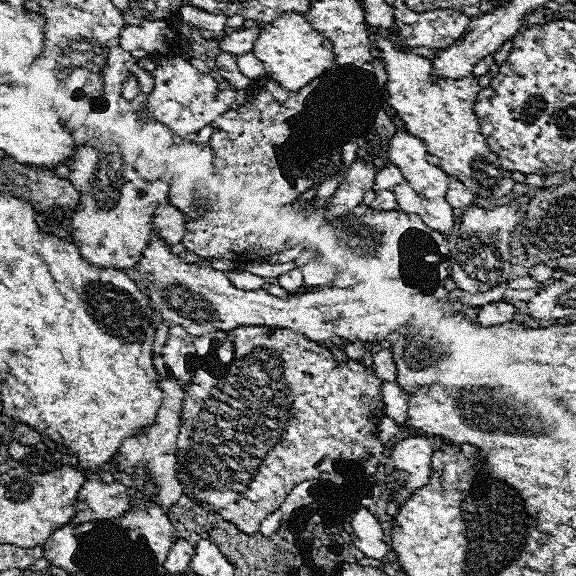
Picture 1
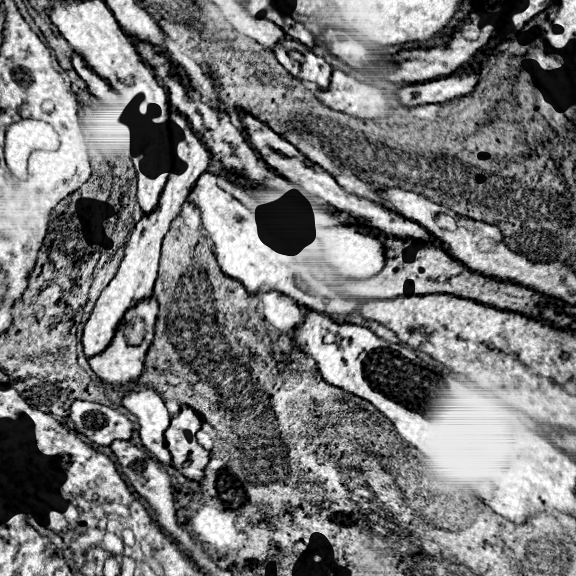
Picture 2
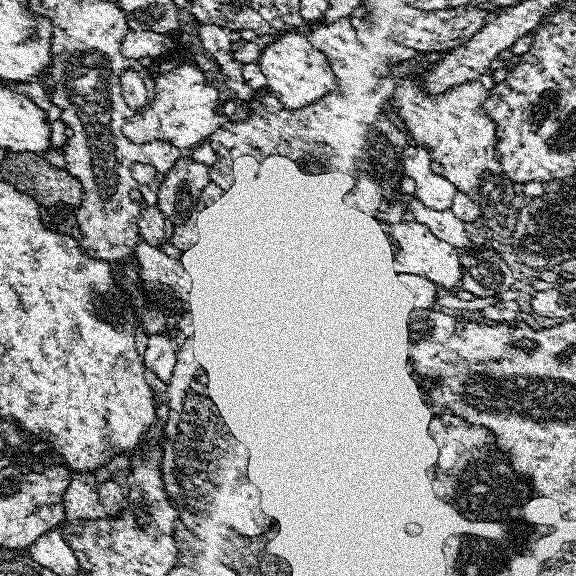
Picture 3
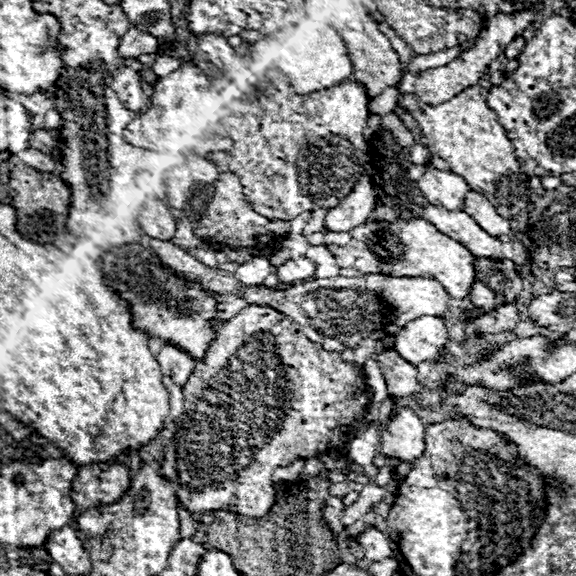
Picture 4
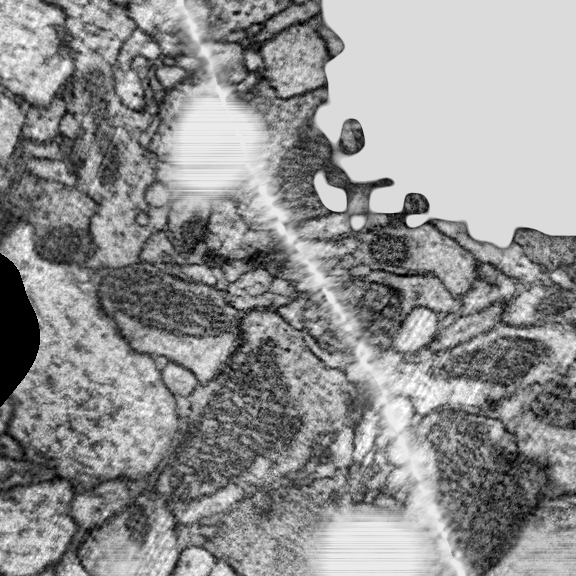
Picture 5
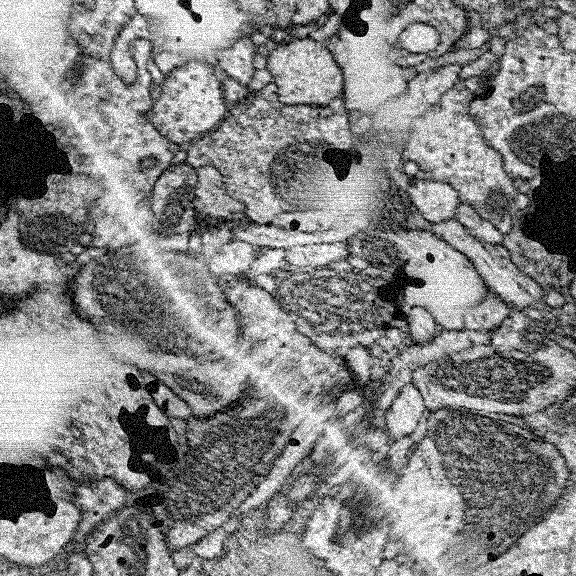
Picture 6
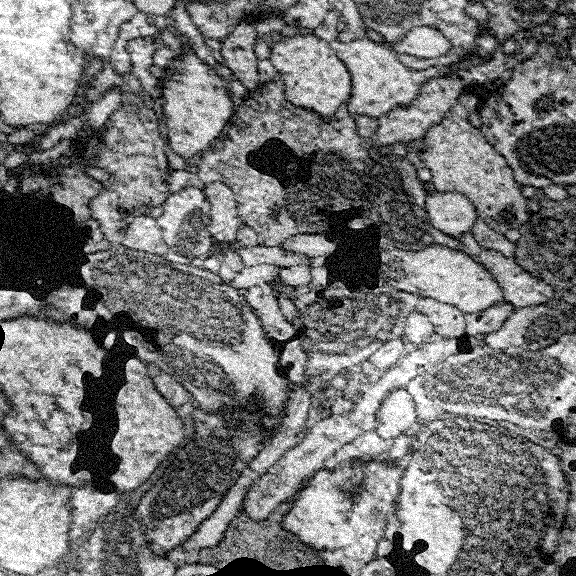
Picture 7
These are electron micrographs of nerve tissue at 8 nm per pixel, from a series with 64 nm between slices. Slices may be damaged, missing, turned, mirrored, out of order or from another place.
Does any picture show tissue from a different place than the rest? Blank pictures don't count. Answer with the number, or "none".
2

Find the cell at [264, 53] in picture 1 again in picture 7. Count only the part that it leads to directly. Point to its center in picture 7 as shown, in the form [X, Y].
[313, 77]

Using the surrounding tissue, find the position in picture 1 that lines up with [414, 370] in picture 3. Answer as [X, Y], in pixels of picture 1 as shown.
[422, 395]

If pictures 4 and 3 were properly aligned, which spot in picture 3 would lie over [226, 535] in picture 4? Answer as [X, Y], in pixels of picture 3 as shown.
[229, 552]

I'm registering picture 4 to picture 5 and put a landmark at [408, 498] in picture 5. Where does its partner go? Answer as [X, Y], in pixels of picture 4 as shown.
[405, 482]

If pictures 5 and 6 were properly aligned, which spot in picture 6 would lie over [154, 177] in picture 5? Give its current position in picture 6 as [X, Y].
[145, 147]

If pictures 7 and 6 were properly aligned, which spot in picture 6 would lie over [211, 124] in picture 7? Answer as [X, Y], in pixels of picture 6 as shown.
[205, 120]

